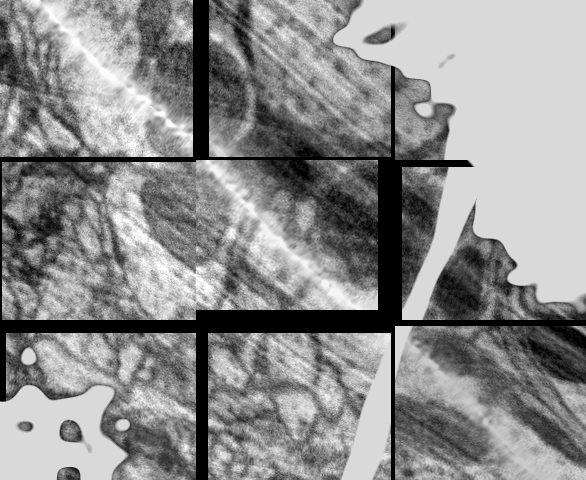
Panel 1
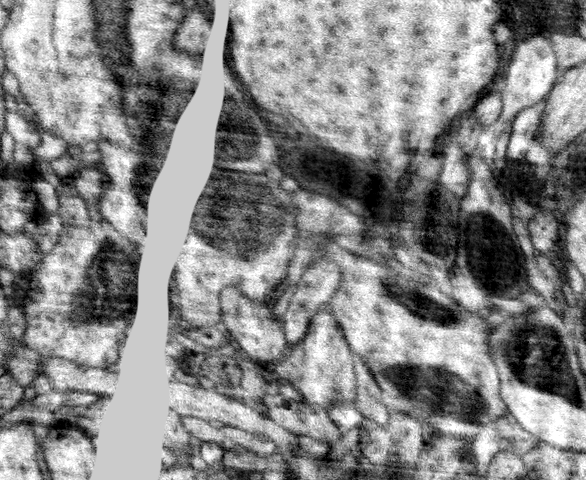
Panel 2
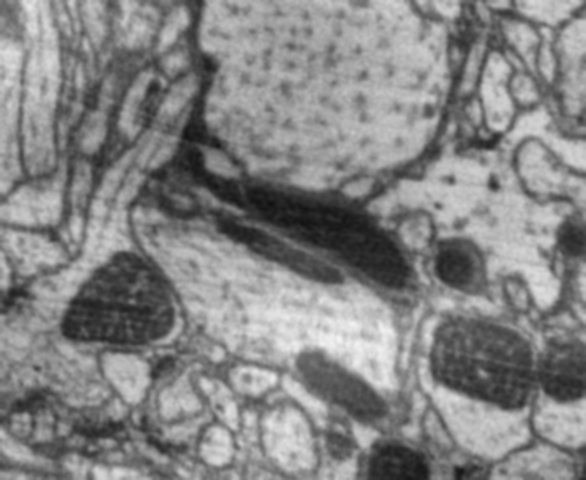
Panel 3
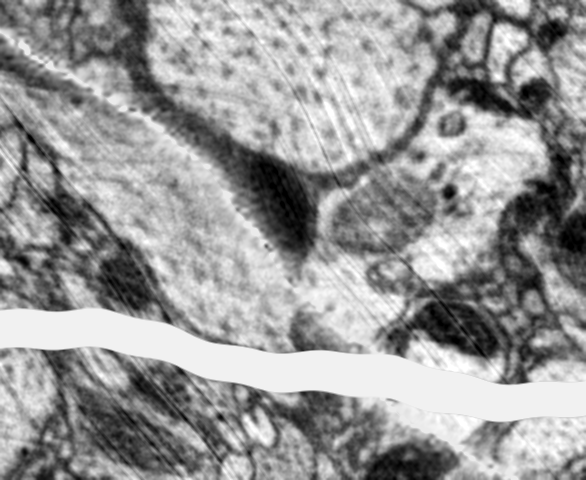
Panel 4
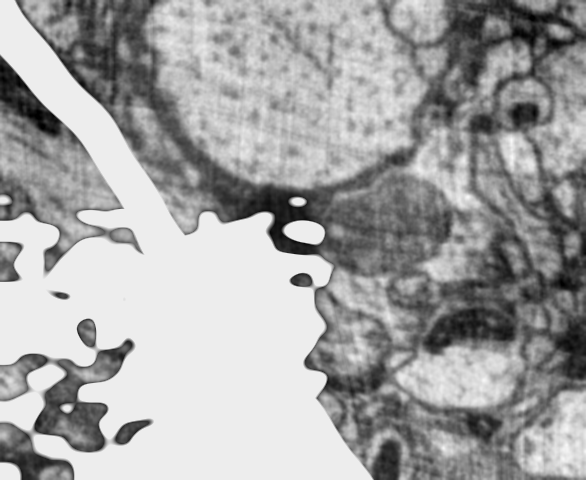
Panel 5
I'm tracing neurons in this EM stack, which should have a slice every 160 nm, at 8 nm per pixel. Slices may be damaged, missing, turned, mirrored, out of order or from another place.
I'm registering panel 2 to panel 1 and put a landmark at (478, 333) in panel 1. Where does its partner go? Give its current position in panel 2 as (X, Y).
(534, 308)

